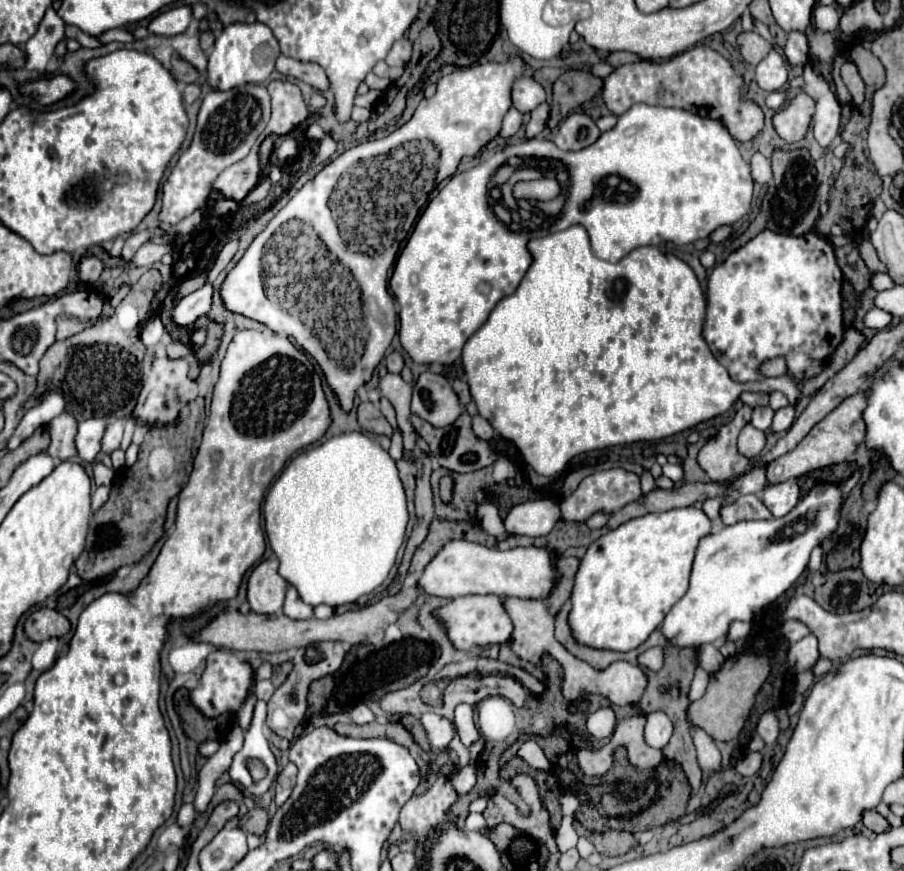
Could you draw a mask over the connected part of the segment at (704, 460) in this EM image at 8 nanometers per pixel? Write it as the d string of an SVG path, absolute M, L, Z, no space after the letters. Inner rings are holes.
M742 406L736 412L736 422L728 422L722 426L698 452L698 464L708 474L710 480L722 480L728 482L734 476L740 476L748 464L750 458L738 452L736 438L744 424L748 424L752 418L752 408Z

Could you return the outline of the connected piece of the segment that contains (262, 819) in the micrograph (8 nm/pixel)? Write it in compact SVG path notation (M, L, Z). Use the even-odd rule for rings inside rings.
M254 808L248 812L246 820L242 822L242 830L244 832L252 832L256 836L262 836L266 832L268 826L268 814L264 808Z

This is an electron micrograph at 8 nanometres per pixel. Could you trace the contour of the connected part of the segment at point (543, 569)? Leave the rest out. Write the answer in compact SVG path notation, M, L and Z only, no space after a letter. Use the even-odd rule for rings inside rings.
M450 540L424 568L418 586L432 596L458 598L466 594L510 594L526 598L526 594L542 594L550 586L550 562L554 558L546 548L512 548L496 550L468 540Z

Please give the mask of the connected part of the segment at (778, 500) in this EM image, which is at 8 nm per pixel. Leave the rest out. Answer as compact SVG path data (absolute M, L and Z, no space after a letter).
M796 480L782 482L778 486L768 486L762 492L762 500L764 500L766 508L776 518L782 518L782 516L786 516L798 504L798 500L800 500L800 488L798 488Z

